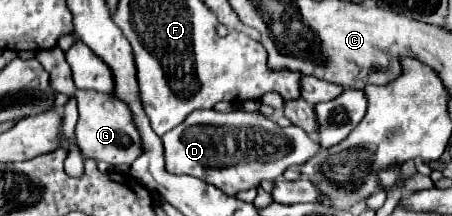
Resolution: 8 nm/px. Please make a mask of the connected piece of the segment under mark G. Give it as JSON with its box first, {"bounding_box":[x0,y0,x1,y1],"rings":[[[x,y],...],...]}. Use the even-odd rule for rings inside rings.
{"bounding_box":[75,90,143,166],"rings":[[[75,90],[79,104],[79,122],[77,122],[77,144],[87,158],[103,160],[113,166],[131,166],[139,154],[143,154],[143,142],[139,142],[139,130],[135,130],[135,120],[127,110],[125,102],[119,98],[111,98],[107,94],[99,94],[93,90]]]}

